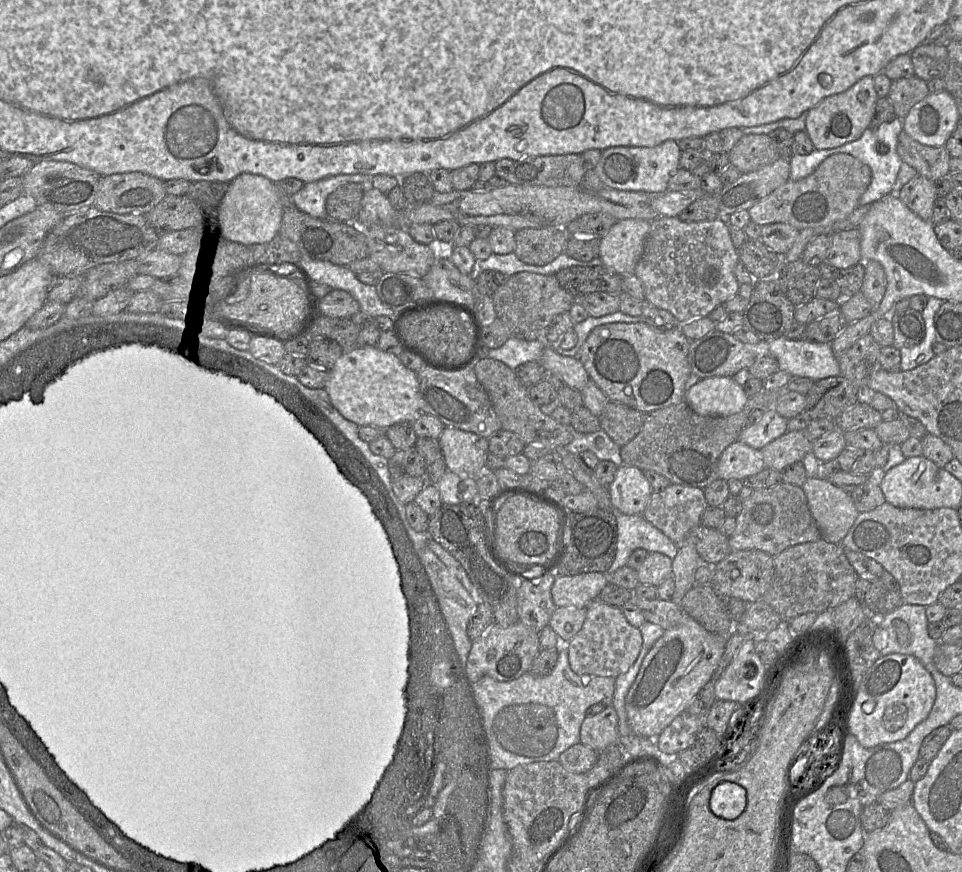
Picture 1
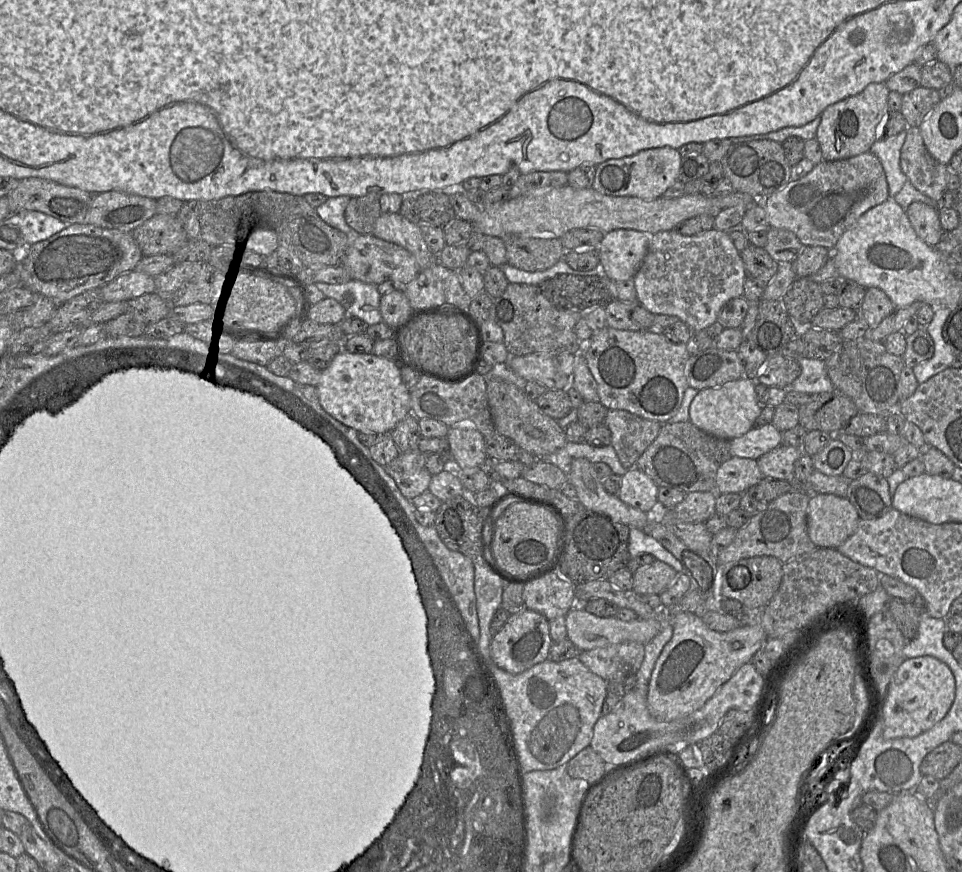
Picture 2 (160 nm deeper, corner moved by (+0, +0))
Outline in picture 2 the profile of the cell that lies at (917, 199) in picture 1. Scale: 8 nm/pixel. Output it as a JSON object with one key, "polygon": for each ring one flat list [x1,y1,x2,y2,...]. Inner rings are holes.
{"polygon":[[913,202,906,214,917,236,929,246,937,247,945,232,939,222,937,207]]}

